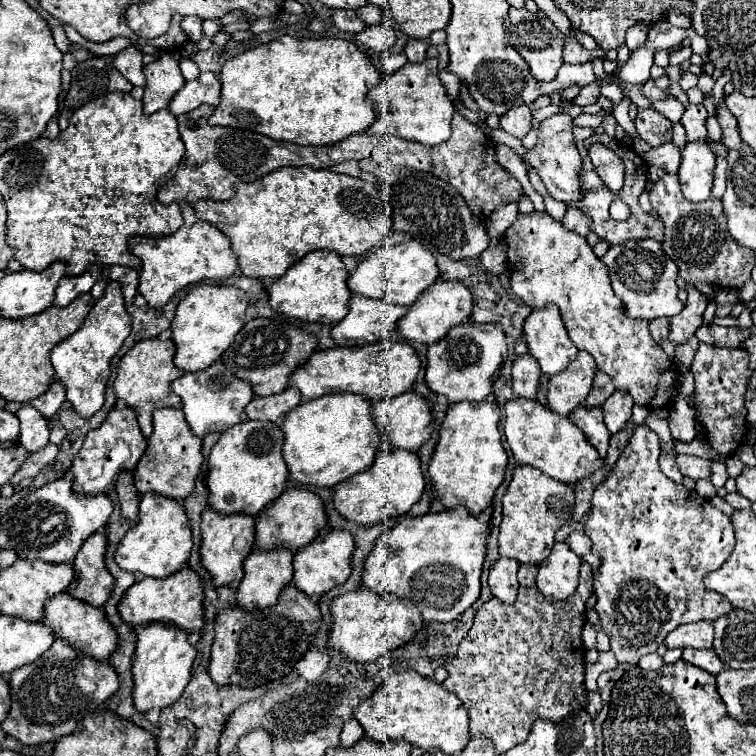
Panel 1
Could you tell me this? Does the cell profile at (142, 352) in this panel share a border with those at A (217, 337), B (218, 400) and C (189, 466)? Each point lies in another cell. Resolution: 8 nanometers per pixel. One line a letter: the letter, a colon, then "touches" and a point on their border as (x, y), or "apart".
A: touches (174, 355)
B: touches (173, 391)
C: touches (152, 417)

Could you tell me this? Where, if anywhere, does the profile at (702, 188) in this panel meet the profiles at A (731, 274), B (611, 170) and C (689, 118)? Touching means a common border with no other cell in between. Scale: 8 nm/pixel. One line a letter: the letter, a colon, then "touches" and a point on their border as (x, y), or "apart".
A: touches (685, 197)
B: apart
C: touches (696, 140)

